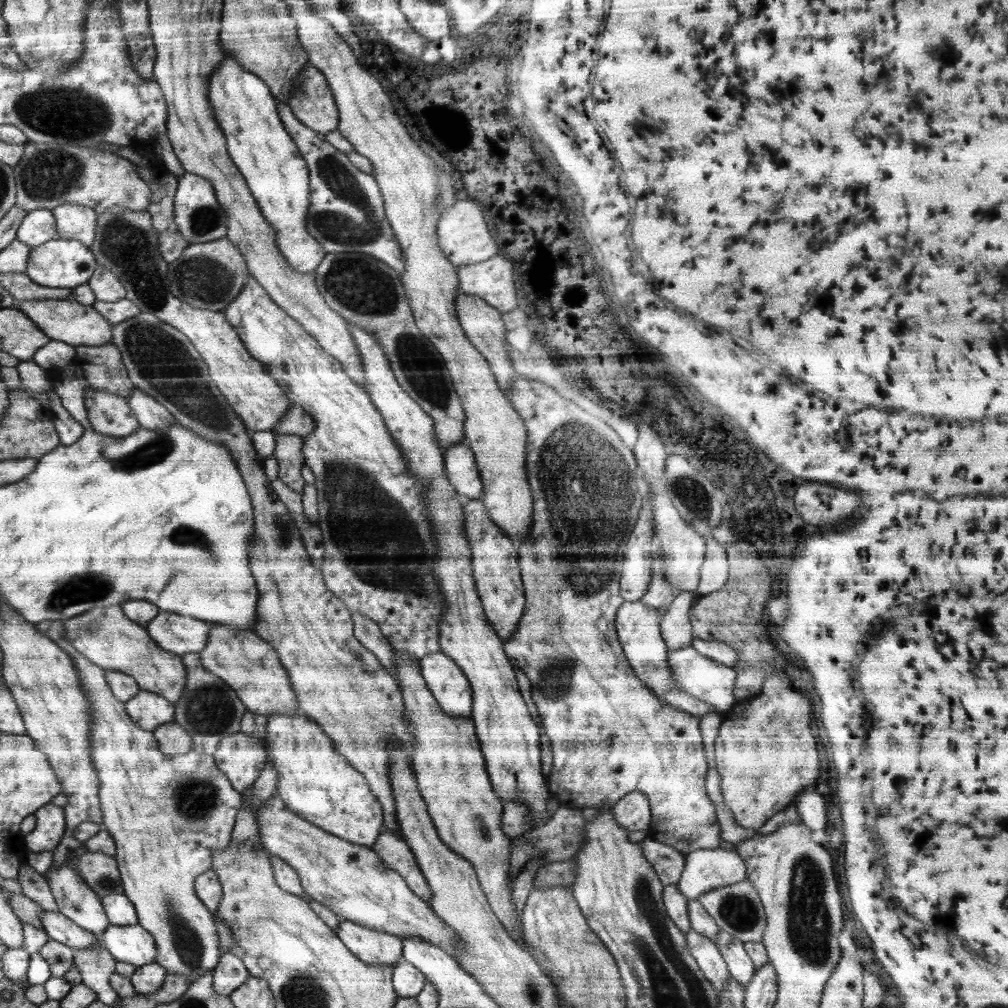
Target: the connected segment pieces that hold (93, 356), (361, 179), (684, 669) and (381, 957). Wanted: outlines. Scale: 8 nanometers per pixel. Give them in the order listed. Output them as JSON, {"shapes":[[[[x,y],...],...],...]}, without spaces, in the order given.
{"shapes":[[[[113,343],[98,347],[81,345],[75,346],[75,352],[87,385],[125,399],[135,390],[118,346]]],[[[277,101],[277,111],[310,173],[310,206],[306,214],[306,231],[327,253],[372,255],[402,276],[405,268],[404,252],[385,214],[385,202],[374,175],[358,170],[346,154],[326,140],[325,134],[312,131],[302,124],[286,103]]],[[[691,644],[670,651],[668,653],[668,662],[669,666],[672,666],[672,672],[677,675],[678,686],[684,692],[692,694],[694,698],[698,698],[698,700],[706,702],[708,706],[712,706],[714,713],[727,712],[736,704],[737,701],[733,693],[735,672],[732,667],[700,654]]],[[[341,919],[334,931],[346,948],[366,964],[392,965],[402,956],[402,940],[388,932],[378,932],[346,919]]]]}

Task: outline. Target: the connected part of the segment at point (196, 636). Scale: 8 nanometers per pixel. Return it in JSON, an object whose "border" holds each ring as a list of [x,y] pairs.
{"border":[[[160,611],[145,628],[162,649],[183,655],[199,653],[206,646],[212,622]]]}

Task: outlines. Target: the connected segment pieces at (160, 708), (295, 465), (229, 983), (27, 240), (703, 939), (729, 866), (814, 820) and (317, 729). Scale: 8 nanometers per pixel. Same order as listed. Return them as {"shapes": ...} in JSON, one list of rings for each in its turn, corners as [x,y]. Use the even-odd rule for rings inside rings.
{"shapes":[[[[141,690],[138,695],[125,702],[128,716],[140,728],[148,731],[156,730],[160,725],[173,722],[174,704],[162,695]]],[[[276,433],[276,448],[273,457],[278,461],[278,478],[288,485],[288,488],[302,493],[306,481],[302,477],[304,455],[302,455],[304,438],[296,435]]],[[[226,952],[220,956],[218,964],[212,970],[213,989],[218,994],[229,996],[249,976],[250,971],[242,960],[231,952]]],[[[40,209],[26,213],[16,233],[17,239],[31,248],[57,238],[53,210]]],[[[692,929],[686,931],[684,937],[686,948],[696,959],[702,974],[711,982],[717,993],[724,992],[731,974],[718,947],[710,938]]],[[[700,849],[685,855],[678,890],[690,900],[704,892],[726,887],[747,879],[746,862],[735,851]]],[[[807,787],[799,802],[794,804],[802,823],[812,830],[828,830],[824,797],[814,788]]],[[[268,714],[266,724],[266,753],[273,759],[273,768],[278,774],[277,794],[284,802],[285,808],[299,818],[314,824],[317,828],[328,831],[334,836],[349,840],[354,844],[371,847],[383,830],[383,811],[371,792],[364,776],[357,772],[333,748],[329,737],[316,722],[300,714]]]]}

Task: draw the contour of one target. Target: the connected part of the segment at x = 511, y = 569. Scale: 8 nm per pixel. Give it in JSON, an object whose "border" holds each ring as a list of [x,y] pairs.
{"border":[[[470,499],[463,509],[465,535],[472,551],[472,574],[475,578],[476,591],[478,591],[491,627],[503,643],[508,642],[524,614],[524,608],[526,608],[517,546],[505,532],[496,526],[486,512],[481,499]]]}

